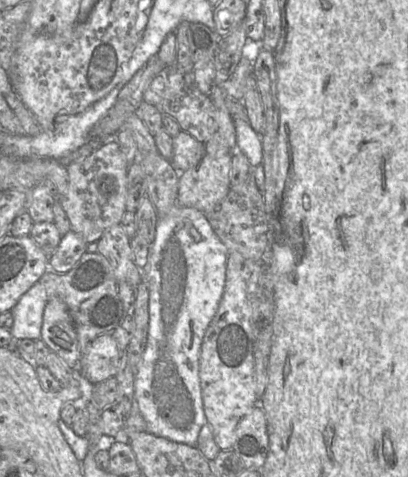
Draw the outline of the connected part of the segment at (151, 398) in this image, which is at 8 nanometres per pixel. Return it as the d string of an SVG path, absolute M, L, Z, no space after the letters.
M177 203L166 214L158 216L155 239L142 269L149 290L149 329L134 380L134 399L148 433L189 446L197 445L200 430L207 422L199 379L201 345L223 296L228 254L228 249L199 210Z

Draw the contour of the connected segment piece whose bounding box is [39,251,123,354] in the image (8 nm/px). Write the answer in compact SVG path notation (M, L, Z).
M85 252L74 267L66 274L57 274L52 270L47 270L39 279L47 294L47 301L51 298L61 299L68 307L72 318L79 349L81 354L86 352L89 344L99 335L112 333L118 327L123 316L123 305L118 293L118 282L108 260L98 252Z

